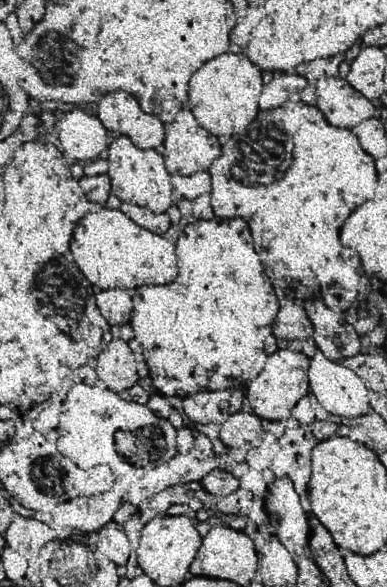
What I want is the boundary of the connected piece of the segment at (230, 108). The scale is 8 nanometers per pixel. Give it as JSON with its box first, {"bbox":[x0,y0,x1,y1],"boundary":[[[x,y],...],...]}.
{"bbox":[189,53,263,137],"boundary":[[[223,53],[197,69],[189,83],[189,109],[205,131],[213,137],[229,137],[235,131],[245,129],[259,113],[257,97],[263,89],[261,69],[253,65],[245,55]]]}

